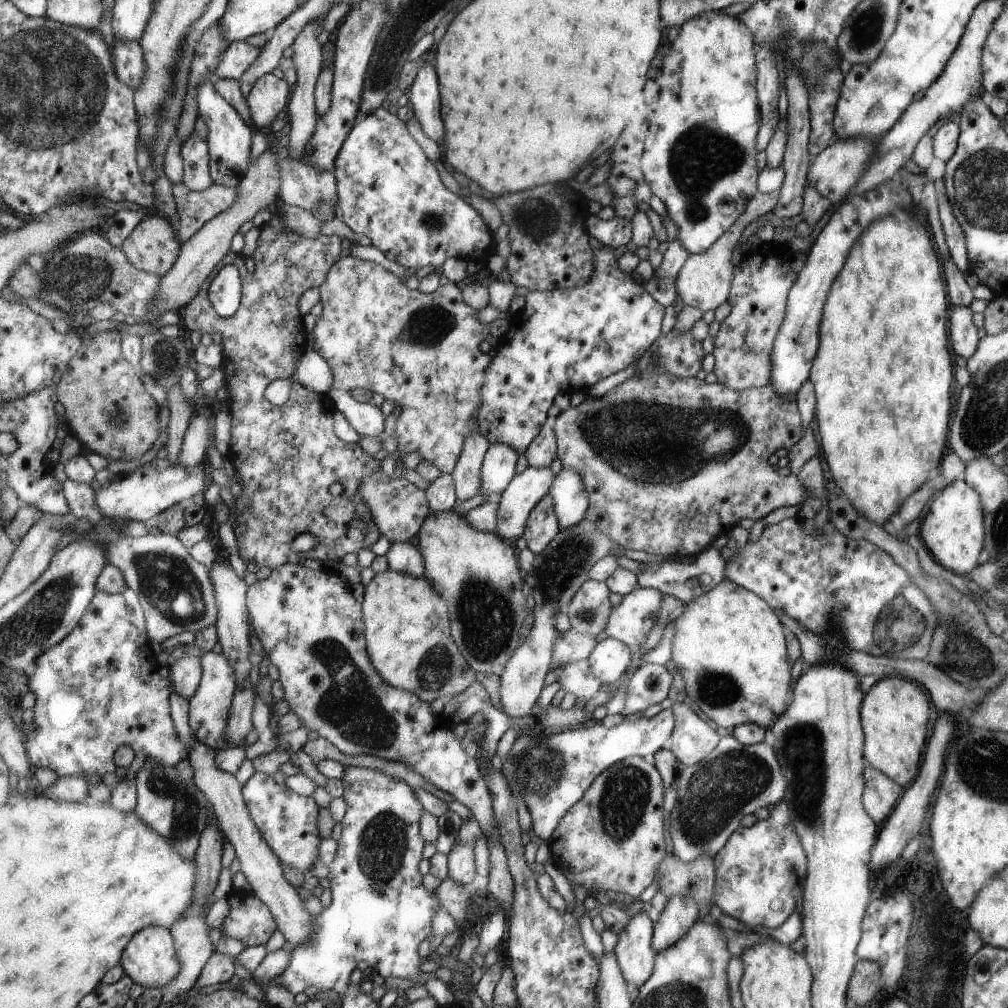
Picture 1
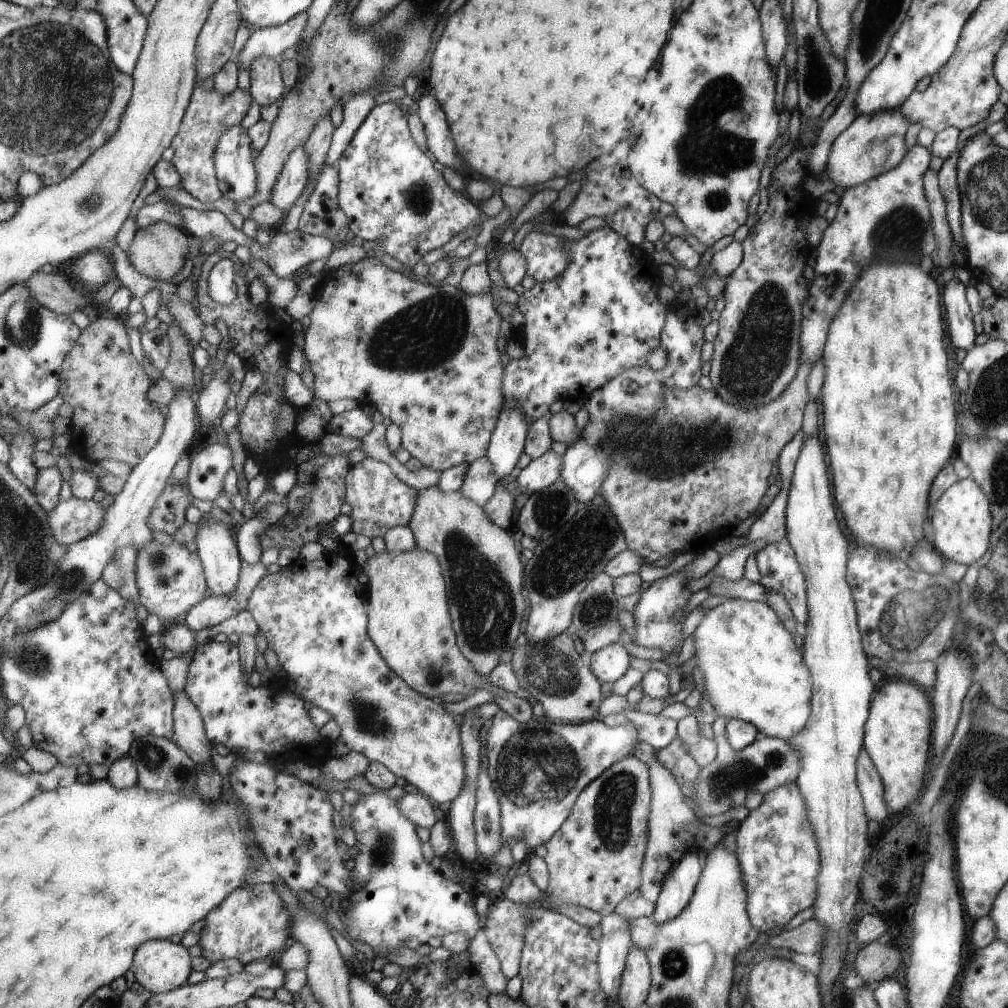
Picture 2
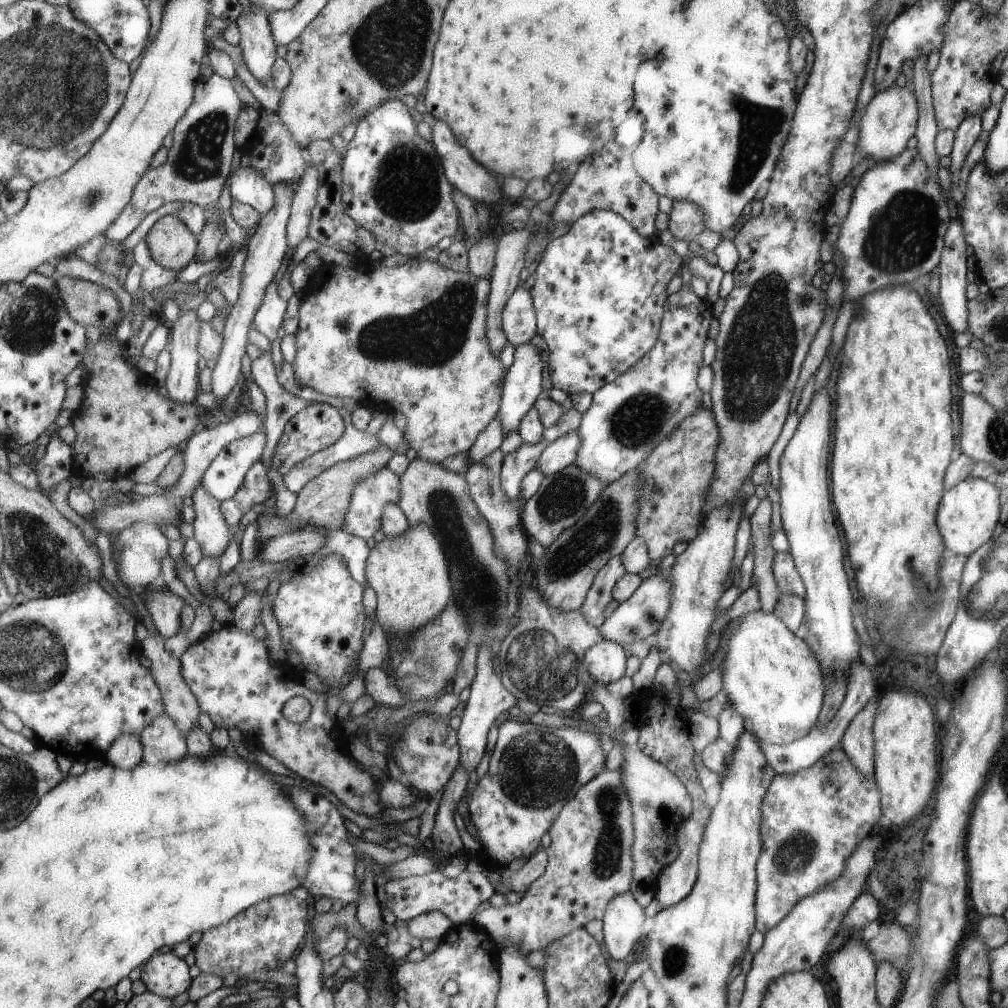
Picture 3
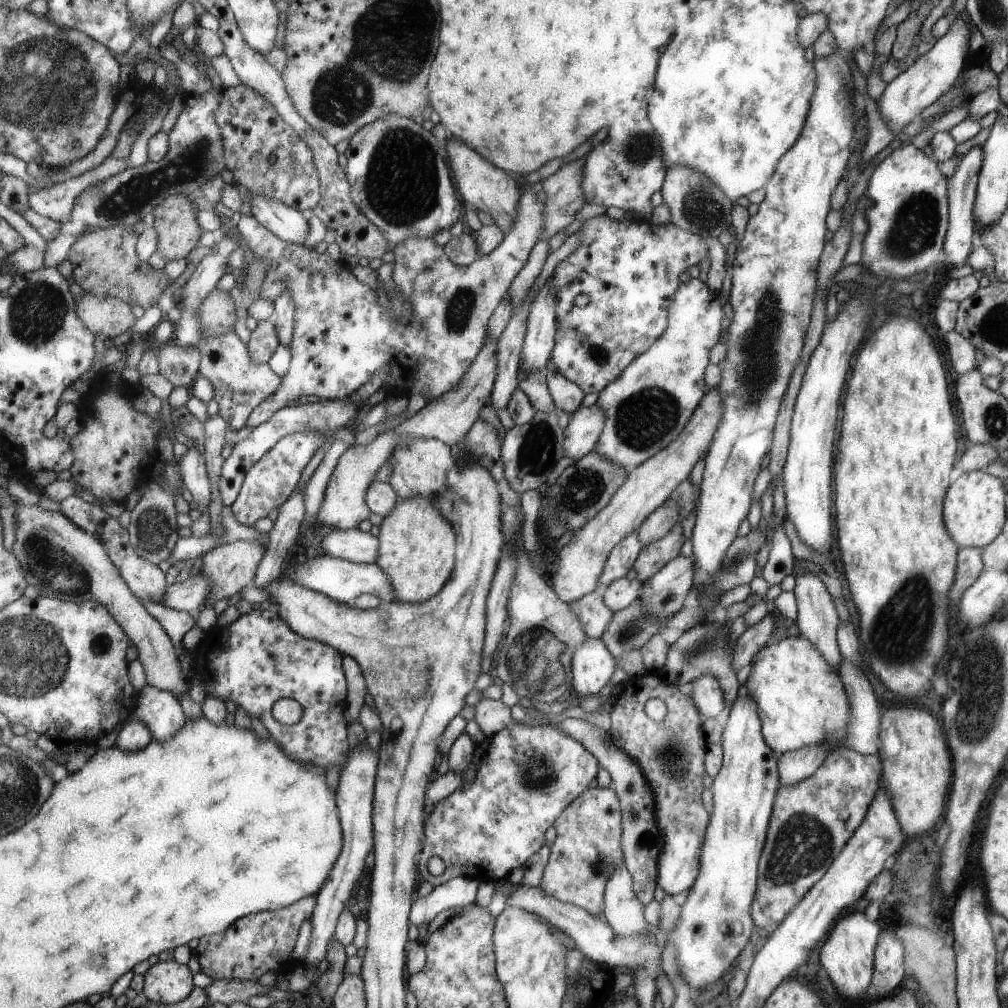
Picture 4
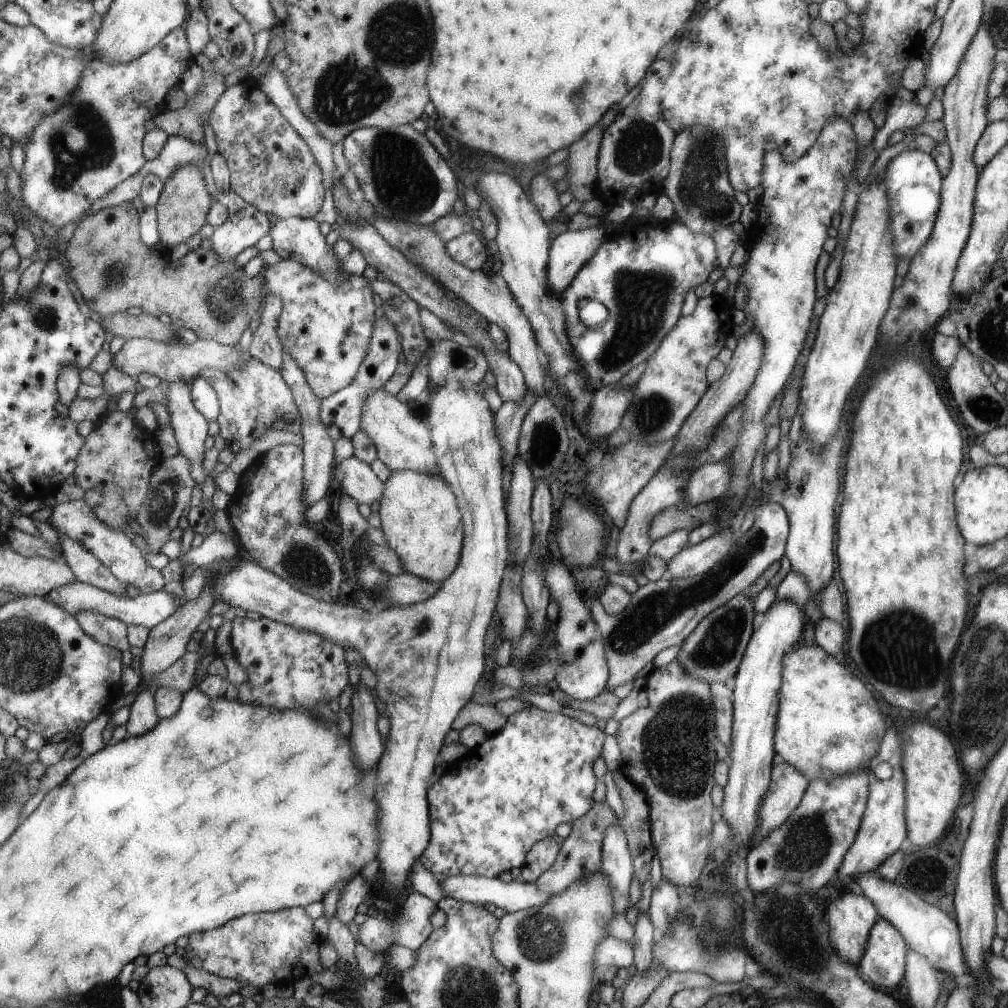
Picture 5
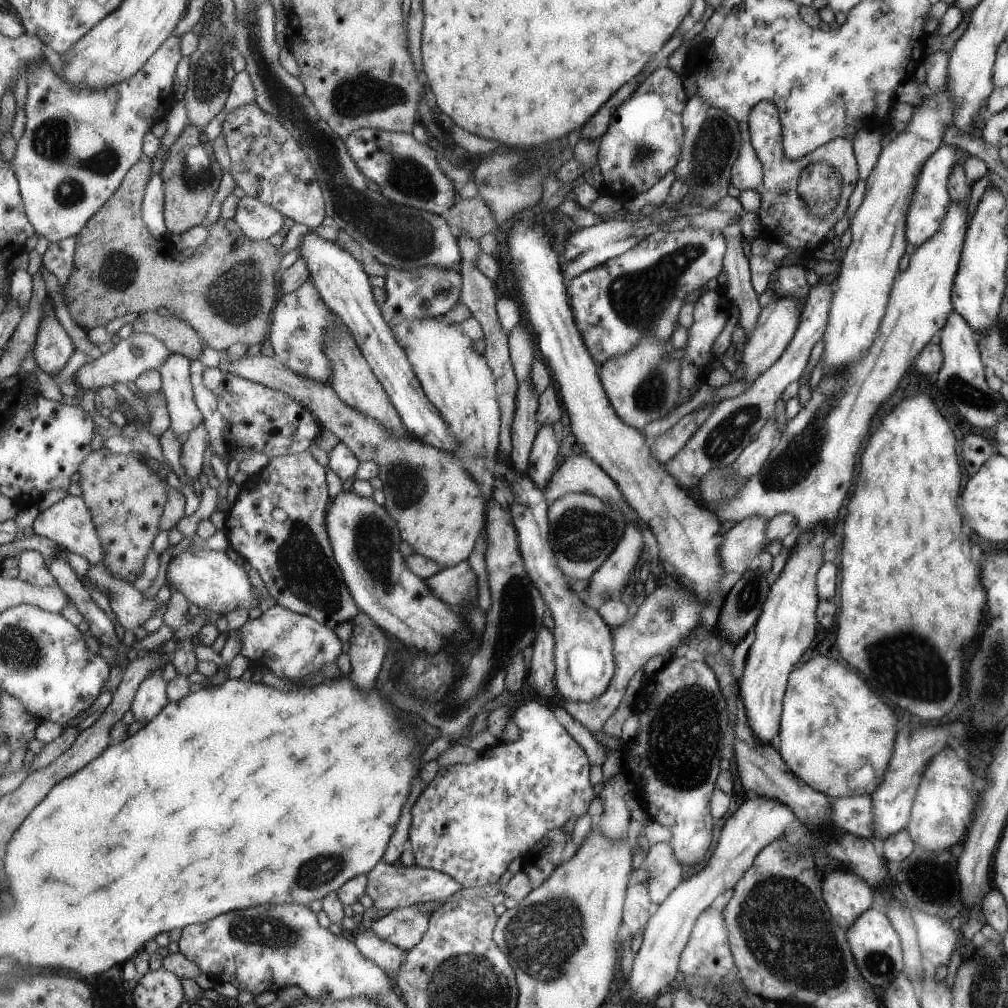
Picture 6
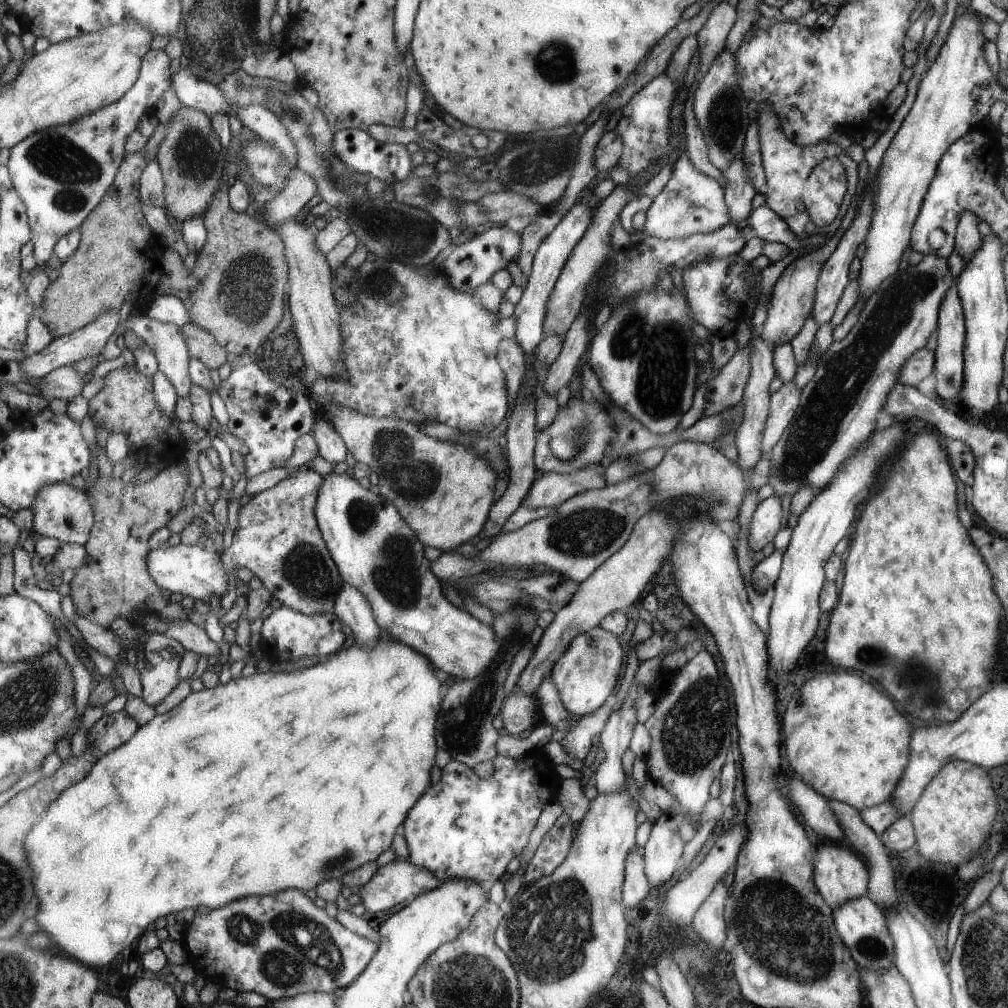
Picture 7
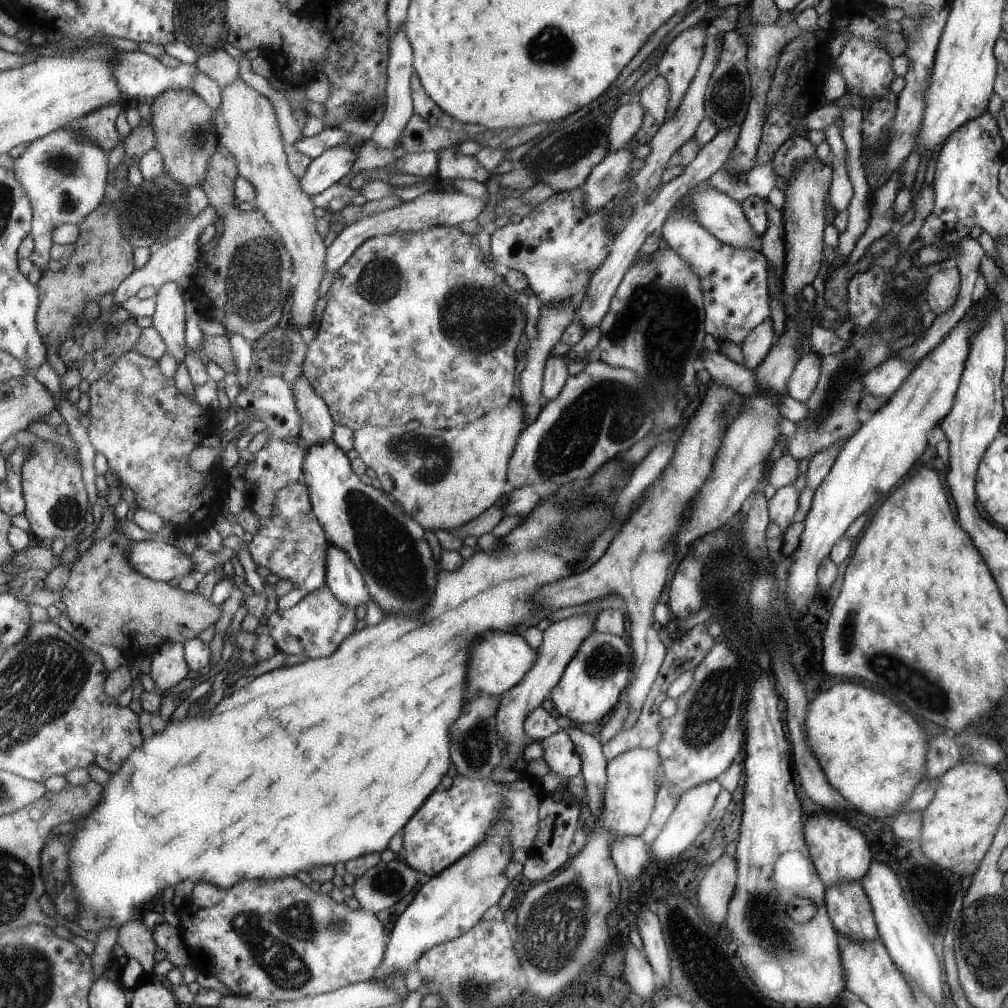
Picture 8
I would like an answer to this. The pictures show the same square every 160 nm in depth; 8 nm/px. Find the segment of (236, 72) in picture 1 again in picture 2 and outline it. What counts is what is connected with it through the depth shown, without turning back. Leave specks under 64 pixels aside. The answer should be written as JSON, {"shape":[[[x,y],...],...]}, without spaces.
{"shape":[[[304,11],[291,18],[287,24],[255,29],[244,49],[236,53],[235,60],[250,70],[256,58],[279,58],[281,52],[297,45],[303,34],[303,28],[307,26],[307,18],[309,18],[307,11]]]}

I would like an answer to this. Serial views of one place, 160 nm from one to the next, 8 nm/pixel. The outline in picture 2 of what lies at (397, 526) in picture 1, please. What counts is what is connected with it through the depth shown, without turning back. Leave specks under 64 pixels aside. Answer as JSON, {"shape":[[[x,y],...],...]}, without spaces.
{"shape":[[[367,457],[357,463],[346,479],[348,515],[353,521],[351,533],[342,537],[333,536],[335,551],[345,550],[345,544],[352,535],[366,535],[372,539],[385,538],[395,526],[409,526],[417,508],[419,490],[404,484],[387,462]]]}

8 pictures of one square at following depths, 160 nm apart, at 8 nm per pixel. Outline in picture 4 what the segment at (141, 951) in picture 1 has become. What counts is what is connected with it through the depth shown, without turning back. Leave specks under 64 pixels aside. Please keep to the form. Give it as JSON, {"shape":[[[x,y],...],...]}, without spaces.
{"shape":[[[175,959],[159,960],[144,975],[143,994],[154,1003],[170,1005],[184,1001],[194,988],[191,968]]]}

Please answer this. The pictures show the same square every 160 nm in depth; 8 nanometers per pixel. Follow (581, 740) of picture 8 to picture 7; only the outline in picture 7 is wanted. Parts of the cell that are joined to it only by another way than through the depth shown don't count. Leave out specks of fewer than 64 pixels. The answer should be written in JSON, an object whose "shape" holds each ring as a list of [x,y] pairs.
{"shape":[[[548,676],[537,692],[542,710],[541,719],[551,724],[555,730],[567,734],[575,724],[569,720],[570,710],[565,706],[557,685],[551,676]]]}

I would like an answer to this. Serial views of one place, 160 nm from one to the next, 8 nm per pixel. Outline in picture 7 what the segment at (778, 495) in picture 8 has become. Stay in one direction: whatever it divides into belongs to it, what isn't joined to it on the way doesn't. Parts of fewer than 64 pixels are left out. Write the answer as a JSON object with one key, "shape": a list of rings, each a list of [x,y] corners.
{"shape":[[[771,495],[764,500],[758,502],[757,508],[751,513],[751,520],[748,526],[748,534],[746,535],[747,544],[750,551],[759,552],[767,542],[771,542],[779,526],[781,526],[781,505],[780,498],[777,495]]]}

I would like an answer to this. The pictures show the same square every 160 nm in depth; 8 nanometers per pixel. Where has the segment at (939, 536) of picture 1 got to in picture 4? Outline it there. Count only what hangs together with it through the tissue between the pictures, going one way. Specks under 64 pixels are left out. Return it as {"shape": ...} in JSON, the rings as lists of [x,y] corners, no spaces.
{"shape":[[[982,470],[963,472],[953,484],[951,492],[947,492],[947,500],[943,500],[943,520],[947,520],[947,532],[951,540],[959,547],[984,547],[1002,530],[1006,522],[1005,485],[1002,480]]]}

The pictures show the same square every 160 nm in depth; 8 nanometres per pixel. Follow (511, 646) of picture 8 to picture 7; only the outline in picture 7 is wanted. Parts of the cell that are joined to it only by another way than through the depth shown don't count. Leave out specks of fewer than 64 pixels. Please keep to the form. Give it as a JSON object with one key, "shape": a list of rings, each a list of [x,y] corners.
{"shape":[[[347,470],[340,474],[331,471],[321,483],[315,510],[320,529],[341,576],[369,599],[377,624],[382,629],[389,630],[397,640],[407,642],[421,654],[429,656],[437,668],[459,678],[477,678],[498,660],[503,643],[497,638],[495,630],[471,614],[461,612],[461,608],[453,606],[445,598],[441,582],[431,570],[433,562],[425,556],[426,544],[419,540],[400,510],[386,496],[363,488],[354,475],[347,474]]]}

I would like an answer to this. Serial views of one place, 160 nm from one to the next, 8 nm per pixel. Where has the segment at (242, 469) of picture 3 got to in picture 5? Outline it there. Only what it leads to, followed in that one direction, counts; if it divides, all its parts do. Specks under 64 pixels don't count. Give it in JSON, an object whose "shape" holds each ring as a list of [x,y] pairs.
{"shape":[[[385,316],[377,319],[371,337],[370,351],[364,358],[355,380],[334,395],[322,399],[321,420],[335,441],[343,437],[353,438],[362,429],[366,398],[374,390],[384,388],[385,382],[391,380],[391,376],[397,372],[401,352],[404,352],[404,348],[395,323]]]}

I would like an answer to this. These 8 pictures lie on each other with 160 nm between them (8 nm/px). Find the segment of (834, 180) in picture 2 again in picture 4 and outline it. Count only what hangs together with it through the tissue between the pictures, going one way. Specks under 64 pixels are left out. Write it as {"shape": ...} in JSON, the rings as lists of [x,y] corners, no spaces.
{"shape":[[[963,17],[949,18],[948,28],[942,36],[935,39],[935,43],[924,54],[915,58],[913,64],[907,66],[895,76],[891,82],[885,85],[877,101],[878,110],[885,124],[895,132],[895,136],[901,132],[901,128],[911,120],[917,120],[918,112],[926,106],[933,104],[939,96],[949,90],[960,76],[962,67],[966,64],[966,53],[970,28],[969,23]]]}

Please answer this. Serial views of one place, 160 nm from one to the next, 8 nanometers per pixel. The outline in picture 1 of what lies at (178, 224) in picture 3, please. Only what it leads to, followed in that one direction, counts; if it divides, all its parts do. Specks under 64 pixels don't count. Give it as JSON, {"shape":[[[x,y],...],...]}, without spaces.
{"shape":[[[151,213],[122,244],[122,249],[137,270],[165,276],[182,251],[177,227],[163,214]]]}

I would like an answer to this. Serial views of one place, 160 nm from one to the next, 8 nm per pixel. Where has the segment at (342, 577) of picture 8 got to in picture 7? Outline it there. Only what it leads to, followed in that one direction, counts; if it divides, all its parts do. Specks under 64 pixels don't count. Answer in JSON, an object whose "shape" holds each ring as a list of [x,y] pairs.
{"shape":[[[345,582],[335,601],[334,612],[351,628],[359,644],[377,644],[382,628],[377,624],[369,599],[356,586]]]}

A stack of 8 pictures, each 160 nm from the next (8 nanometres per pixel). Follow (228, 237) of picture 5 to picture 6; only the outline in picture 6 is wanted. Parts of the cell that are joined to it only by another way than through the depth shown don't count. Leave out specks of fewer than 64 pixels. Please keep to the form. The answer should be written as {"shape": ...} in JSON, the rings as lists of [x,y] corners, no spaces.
{"shape":[[[245,195],[236,214],[235,220],[253,240],[267,240],[290,222],[278,208],[255,197]]]}

